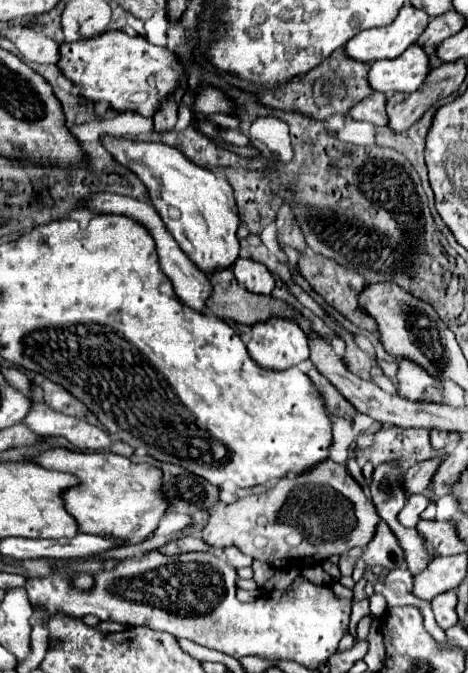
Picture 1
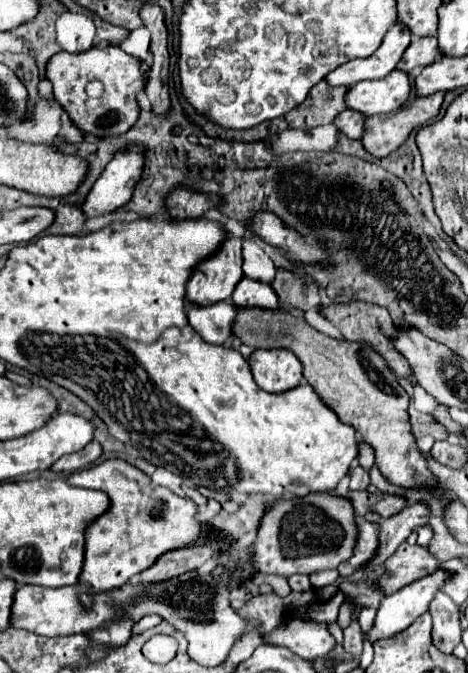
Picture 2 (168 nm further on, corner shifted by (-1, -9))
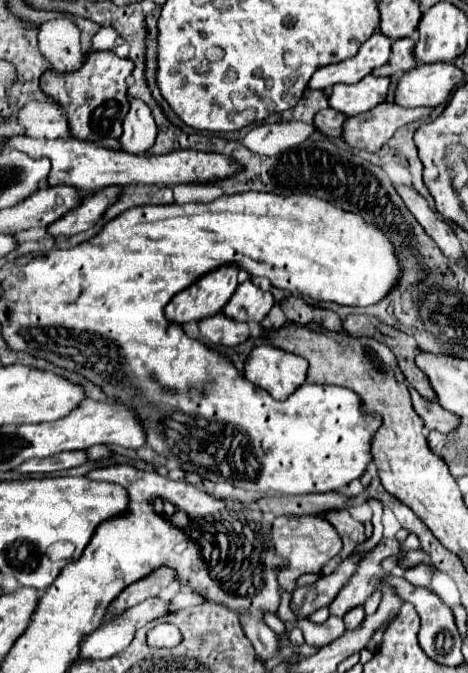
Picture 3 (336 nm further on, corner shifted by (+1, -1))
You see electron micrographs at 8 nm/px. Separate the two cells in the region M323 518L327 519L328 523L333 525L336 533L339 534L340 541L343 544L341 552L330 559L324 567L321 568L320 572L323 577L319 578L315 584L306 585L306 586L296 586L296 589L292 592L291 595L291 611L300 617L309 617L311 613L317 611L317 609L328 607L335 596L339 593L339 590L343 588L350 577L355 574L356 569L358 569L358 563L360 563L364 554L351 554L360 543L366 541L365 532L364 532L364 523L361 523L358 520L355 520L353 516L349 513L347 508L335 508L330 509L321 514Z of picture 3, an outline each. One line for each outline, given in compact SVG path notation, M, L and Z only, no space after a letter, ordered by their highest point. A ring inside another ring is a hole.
M335 508L330 509L321 514L323 518L327 519L328 523L333 525L336 533L339 534L340 541L343 544L341 552L330 559L324 567L321 568L321 575L327 576L335 571L335 568L339 566L344 559L350 557L352 551L366 541L364 532L364 523L355 520L349 513L347 508Z
M352 554L335 568L330 575L319 578L315 584L296 586L291 595L291 611L300 617L309 617L317 609L328 607L339 590L355 574L364 554Z

